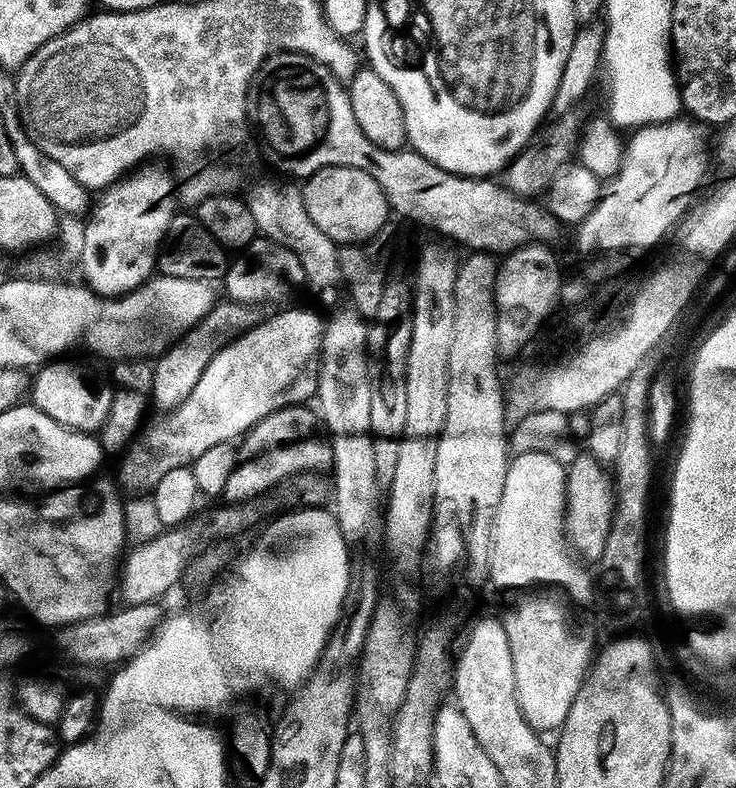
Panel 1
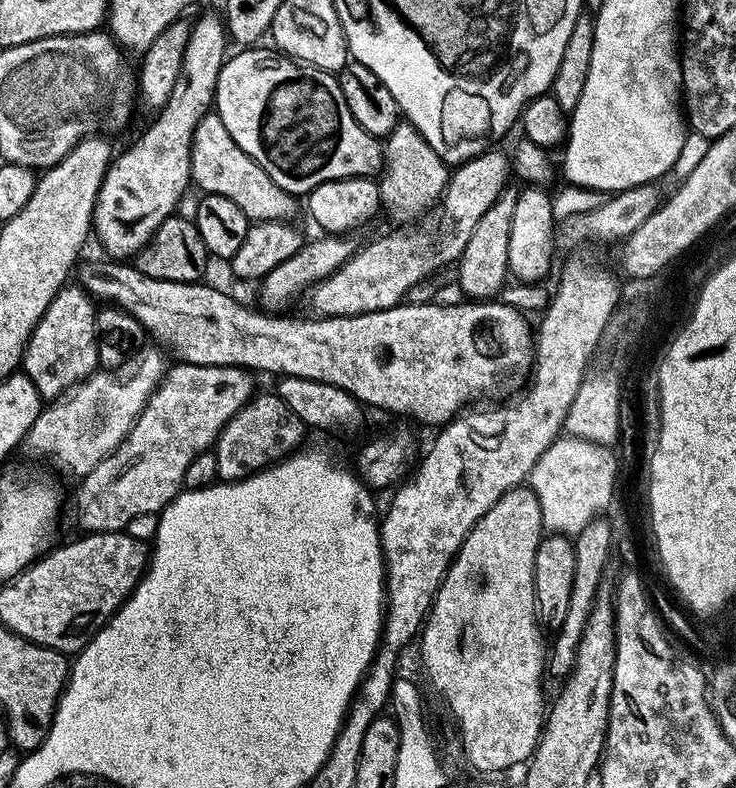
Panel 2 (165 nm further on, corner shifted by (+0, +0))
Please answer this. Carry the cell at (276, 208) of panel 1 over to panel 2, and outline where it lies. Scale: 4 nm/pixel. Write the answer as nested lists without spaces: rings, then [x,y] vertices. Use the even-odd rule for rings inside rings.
[[[205,114],[196,124],[196,129],[192,131],[190,166],[192,167],[191,183],[195,187],[197,184],[201,188],[199,190],[201,193],[230,198],[230,202],[234,202],[234,206],[238,206],[238,210],[242,210],[242,214],[246,214],[249,221],[288,222],[293,219],[291,216],[296,212],[297,197],[282,190],[282,186],[278,186],[274,178],[270,178],[270,174],[266,174],[266,170],[262,170],[262,166],[258,166],[258,162],[250,158],[250,154],[241,150],[238,142],[230,138],[226,126],[222,126],[220,116]]]

